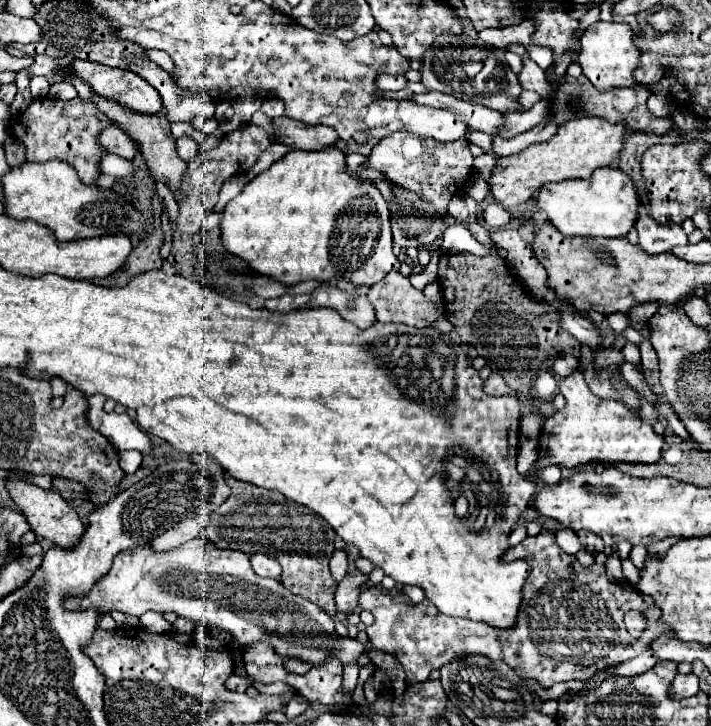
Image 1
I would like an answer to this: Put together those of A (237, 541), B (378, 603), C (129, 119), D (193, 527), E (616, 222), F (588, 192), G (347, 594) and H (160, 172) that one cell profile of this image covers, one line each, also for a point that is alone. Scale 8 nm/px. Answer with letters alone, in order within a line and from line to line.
A
B
C H
D
E F
G

